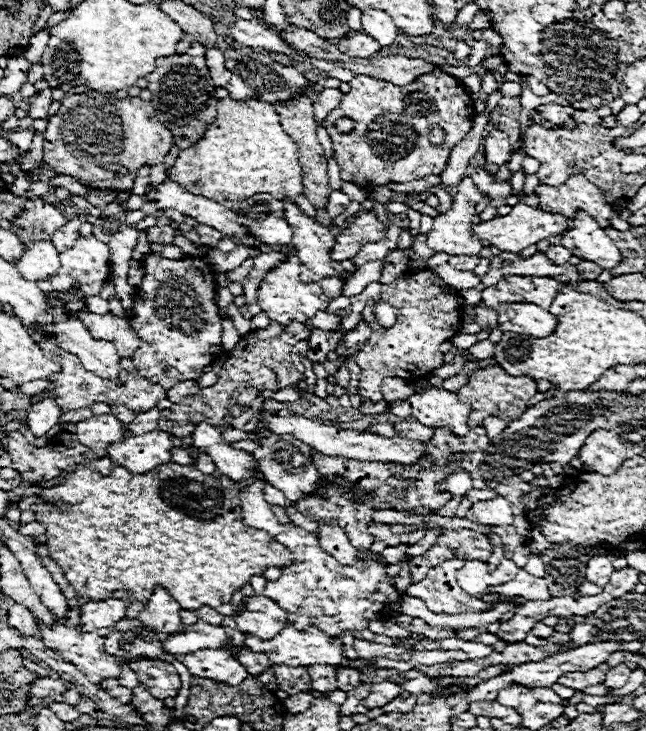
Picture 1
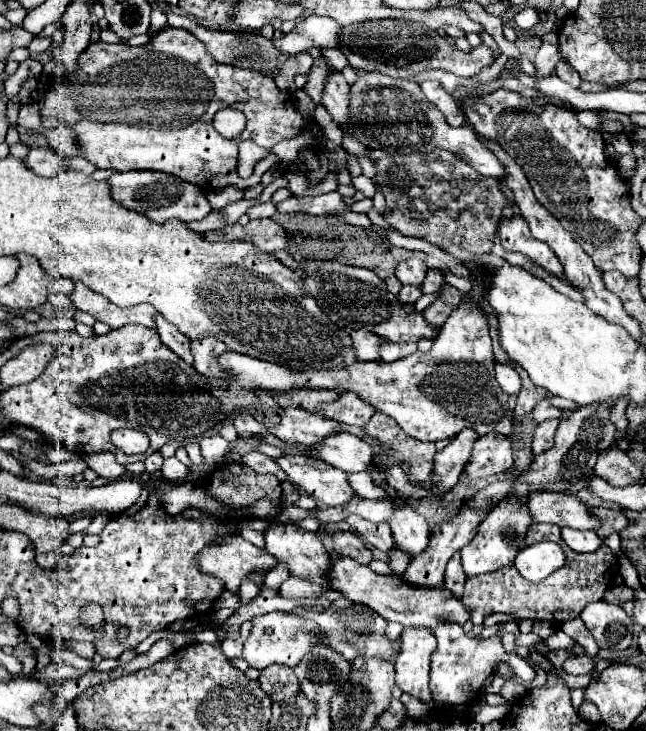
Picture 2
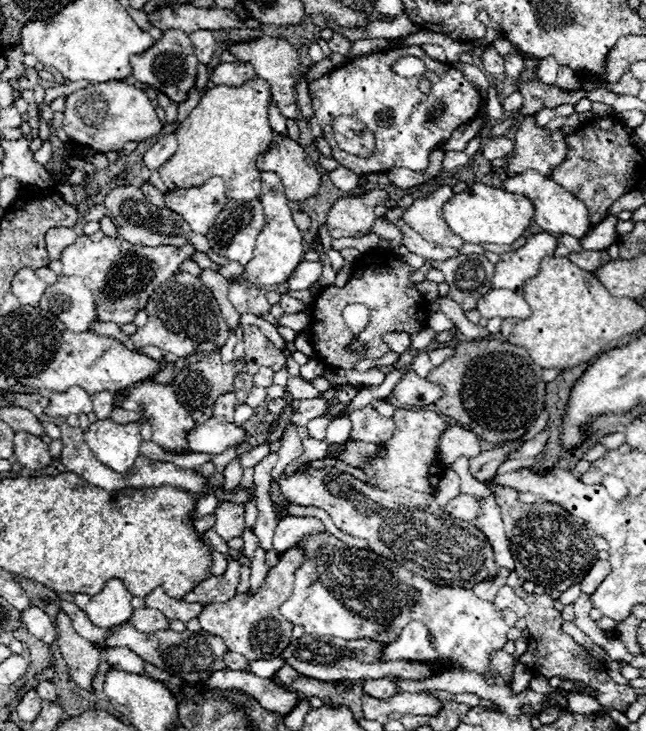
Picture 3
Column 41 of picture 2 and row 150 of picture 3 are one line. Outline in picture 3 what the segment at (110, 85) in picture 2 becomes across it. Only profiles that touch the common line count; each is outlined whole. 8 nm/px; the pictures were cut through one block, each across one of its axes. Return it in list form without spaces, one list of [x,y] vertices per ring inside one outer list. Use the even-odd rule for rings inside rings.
[[[114,80],[102,84],[88,84],[84,90],[78,90],[66,96],[64,108],[64,132],[82,146],[90,146],[98,152],[118,150],[124,142],[142,142],[162,130],[162,122],[158,120],[154,106],[144,90]]]

